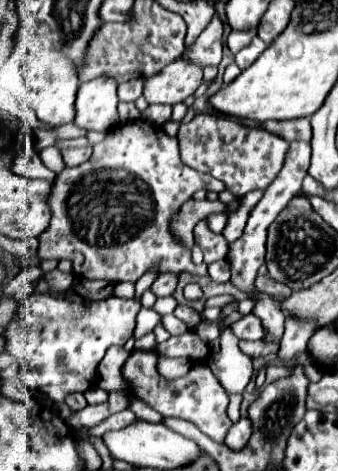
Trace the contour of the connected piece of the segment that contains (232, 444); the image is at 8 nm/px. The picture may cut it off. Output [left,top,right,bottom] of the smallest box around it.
[226,418,250,450]

